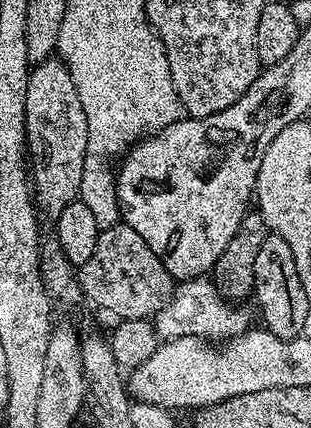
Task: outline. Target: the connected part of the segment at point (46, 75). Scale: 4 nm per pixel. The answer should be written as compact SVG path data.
M48 58L32 65L27 82L25 122L31 192L40 215L53 222L63 206L80 197L89 151L89 131L83 102L79 102L75 84L71 82L65 63L59 58Z

